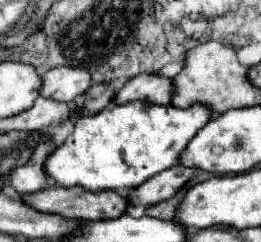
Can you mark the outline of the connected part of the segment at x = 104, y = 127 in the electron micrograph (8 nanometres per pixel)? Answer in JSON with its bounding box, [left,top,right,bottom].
[44,102,212,190]

